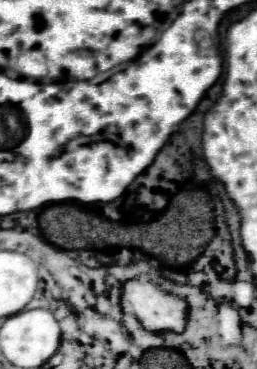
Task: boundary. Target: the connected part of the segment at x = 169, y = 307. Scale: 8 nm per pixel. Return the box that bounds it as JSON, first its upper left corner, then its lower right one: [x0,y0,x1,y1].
[122,281,188,333]

